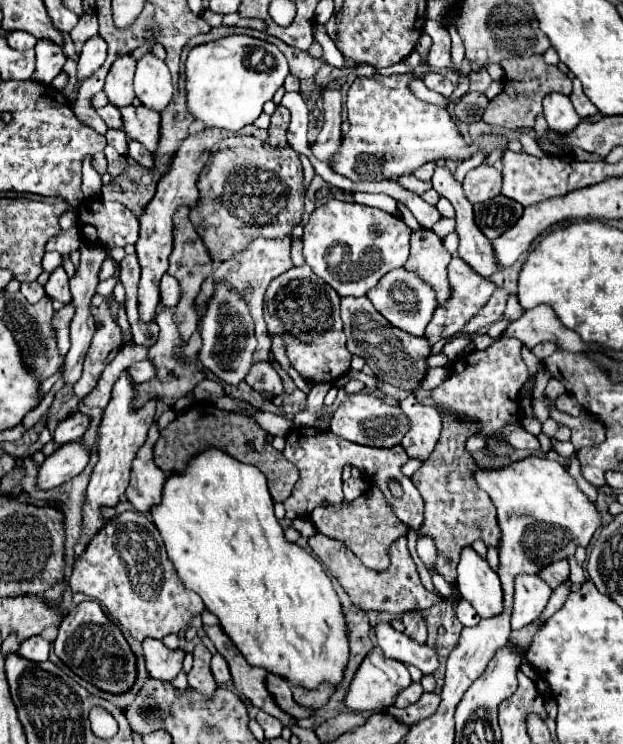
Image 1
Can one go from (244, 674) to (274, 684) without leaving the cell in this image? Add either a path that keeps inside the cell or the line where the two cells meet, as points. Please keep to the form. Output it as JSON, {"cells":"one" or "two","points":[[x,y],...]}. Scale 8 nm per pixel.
{"cells":"two","points":[[268,674],[266,678],[267,691],[273,697],[273,701],[279,706],[279,709],[282,709],[283,713],[294,717],[295,721]]}

